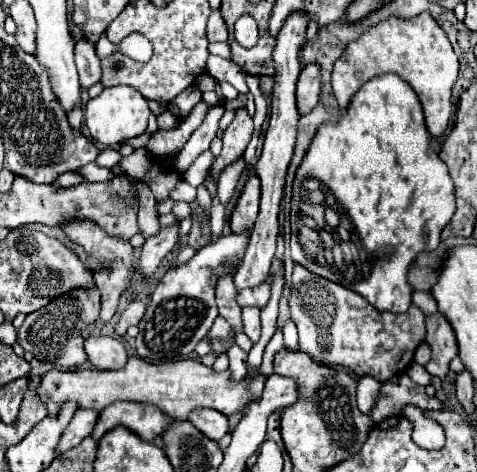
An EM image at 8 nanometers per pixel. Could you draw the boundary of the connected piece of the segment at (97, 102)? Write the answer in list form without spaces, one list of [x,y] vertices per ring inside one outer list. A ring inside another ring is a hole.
[[[115,85],[115,87],[105,87],[101,95],[93,97],[85,105],[85,127],[89,135],[109,147],[117,147],[123,139],[137,137],[145,131],[147,119],[149,119],[149,105],[147,99],[133,87],[127,85]]]

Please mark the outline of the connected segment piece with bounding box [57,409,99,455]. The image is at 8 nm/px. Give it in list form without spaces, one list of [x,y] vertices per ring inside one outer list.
[[[85,409],[85,411],[77,411],[69,423],[69,427],[65,427],[65,435],[61,435],[61,443],[57,445],[57,455],[77,447],[85,437],[91,435],[95,421],[97,421],[97,411]]]

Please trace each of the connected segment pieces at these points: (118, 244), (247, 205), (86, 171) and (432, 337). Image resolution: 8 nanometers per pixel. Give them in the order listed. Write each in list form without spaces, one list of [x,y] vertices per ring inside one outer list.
[[[83,219],[83,221],[69,221],[63,225],[63,231],[67,233],[67,237],[79,245],[85,247],[85,251],[91,255],[91,265],[93,269],[93,277],[95,277],[95,283],[101,291],[101,313],[99,313],[99,319],[103,323],[107,323],[115,311],[117,311],[117,305],[119,305],[119,295],[123,293],[123,289],[127,289],[129,281],[131,281],[131,275],[133,275],[133,247],[129,245],[129,241],[121,241],[117,237],[109,237],[107,233],[103,233],[95,223]]]
[[[251,175],[231,213],[231,231],[241,233],[245,229],[251,229],[255,223],[257,211],[259,211],[259,179],[257,175]]]
[[[87,163],[85,167],[81,167],[81,169],[77,169],[77,173],[85,179],[85,181],[107,181],[107,179],[111,179],[113,177],[113,173],[109,171],[109,169],[105,169],[105,167],[97,167],[95,163]]]
[[[435,313],[427,317],[427,339],[431,349],[431,361],[425,365],[425,369],[431,375],[437,375],[439,379],[445,379],[449,373],[449,363],[457,355],[457,341],[453,335],[451,325],[445,321],[441,313]]]

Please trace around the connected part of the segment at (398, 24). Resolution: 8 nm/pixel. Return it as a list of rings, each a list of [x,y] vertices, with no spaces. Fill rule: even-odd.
[[[429,11],[415,15],[413,19],[401,19],[401,17],[391,15],[389,19],[369,27],[359,39],[349,43],[345,47],[343,55],[345,55],[345,59],[337,59],[331,79],[337,79],[337,75],[341,75],[341,71],[355,71],[359,85],[363,85],[365,81],[369,81],[375,75],[393,71],[393,73],[401,75],[417,93],[417,97],[423,105],[423,111],[425,111],[429,133],[433,137],[439,137],[445,133],[445,129],[449,125],[449,117],[453,113],[451,87],[457,79],[459,61],[457,61],[457,55],[447,39],[443,27],[429,15]]]

